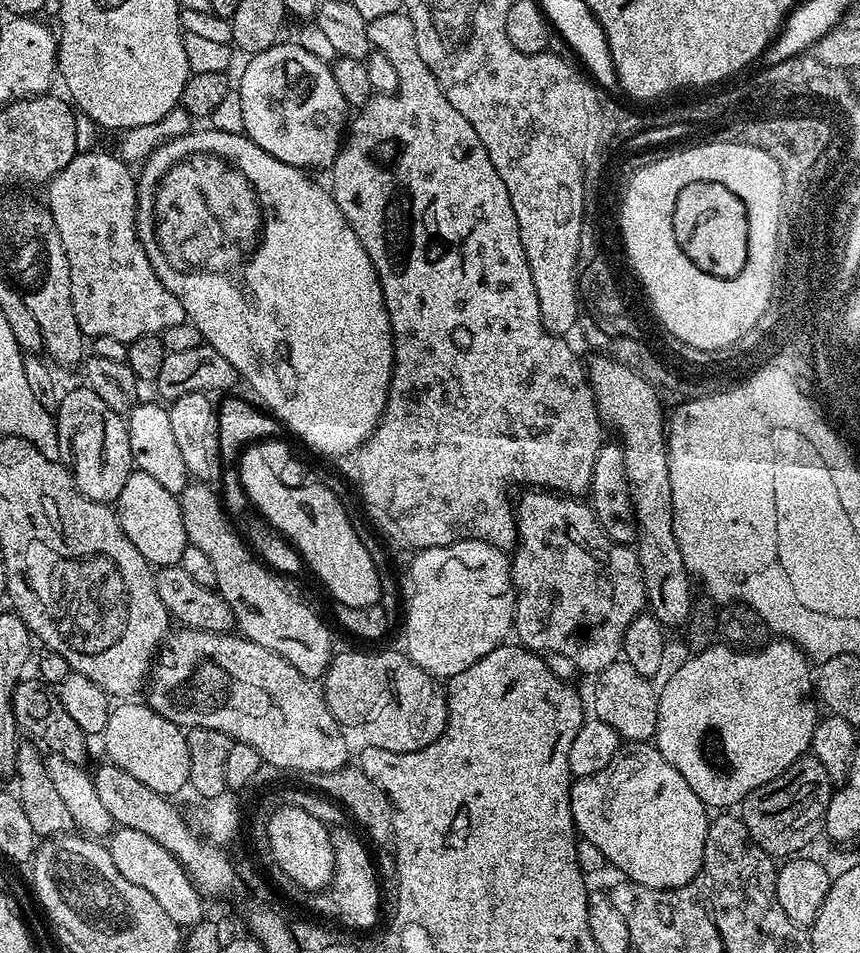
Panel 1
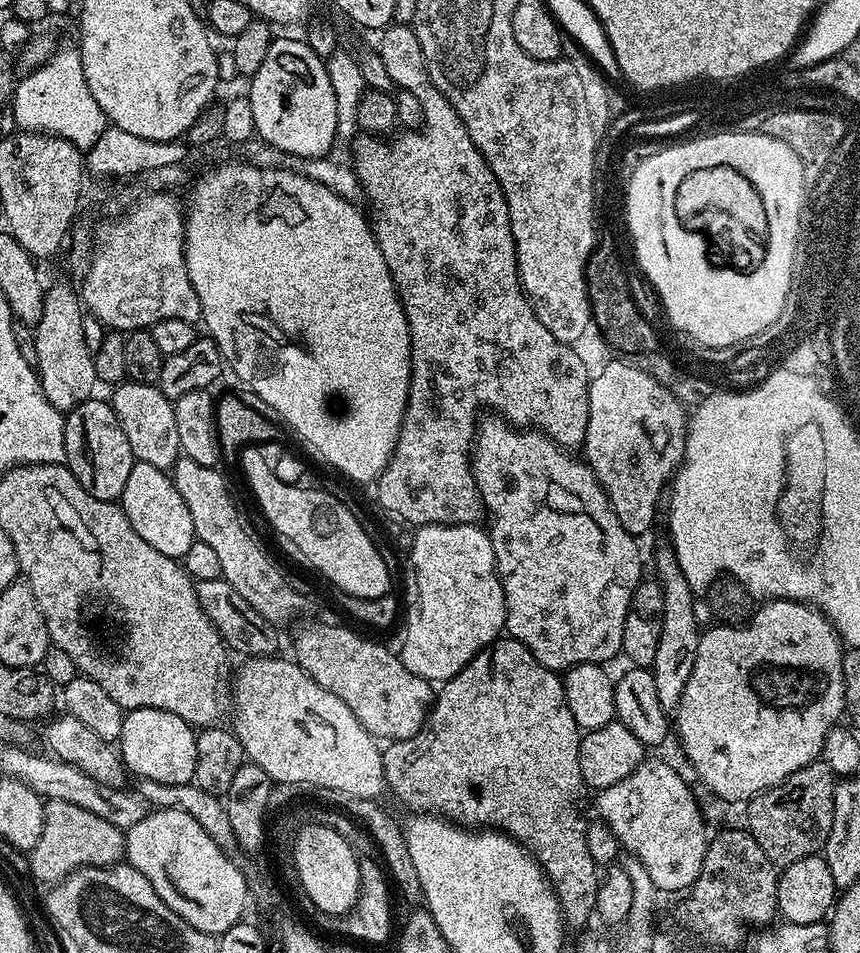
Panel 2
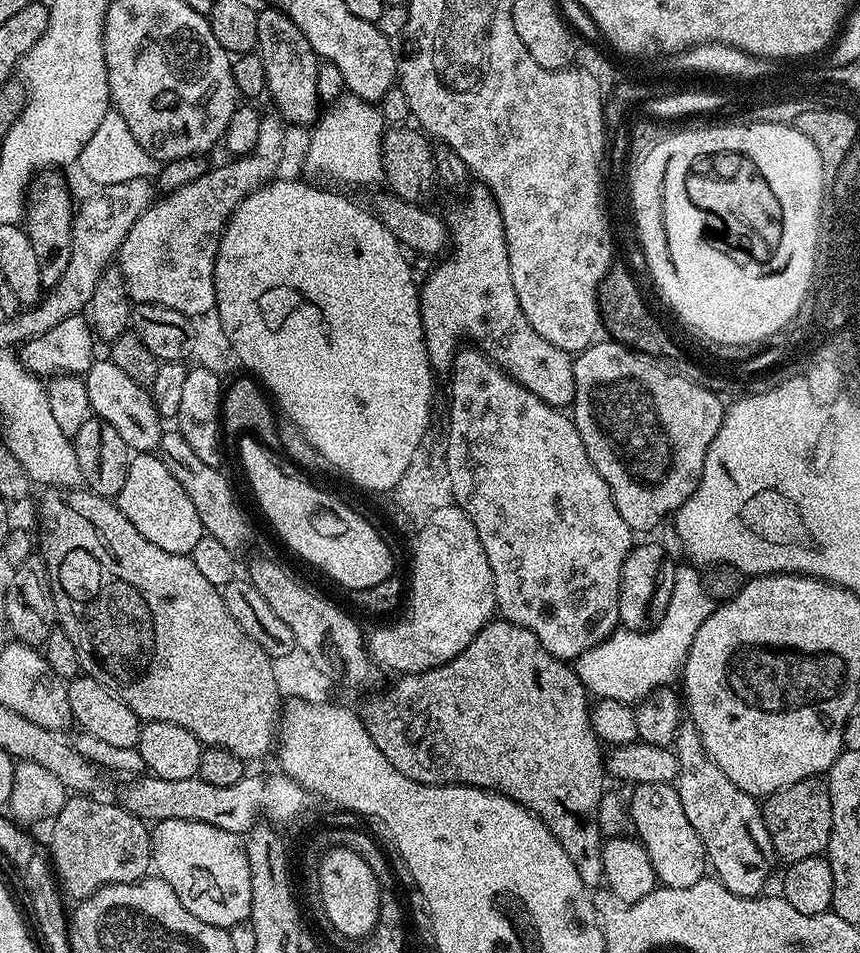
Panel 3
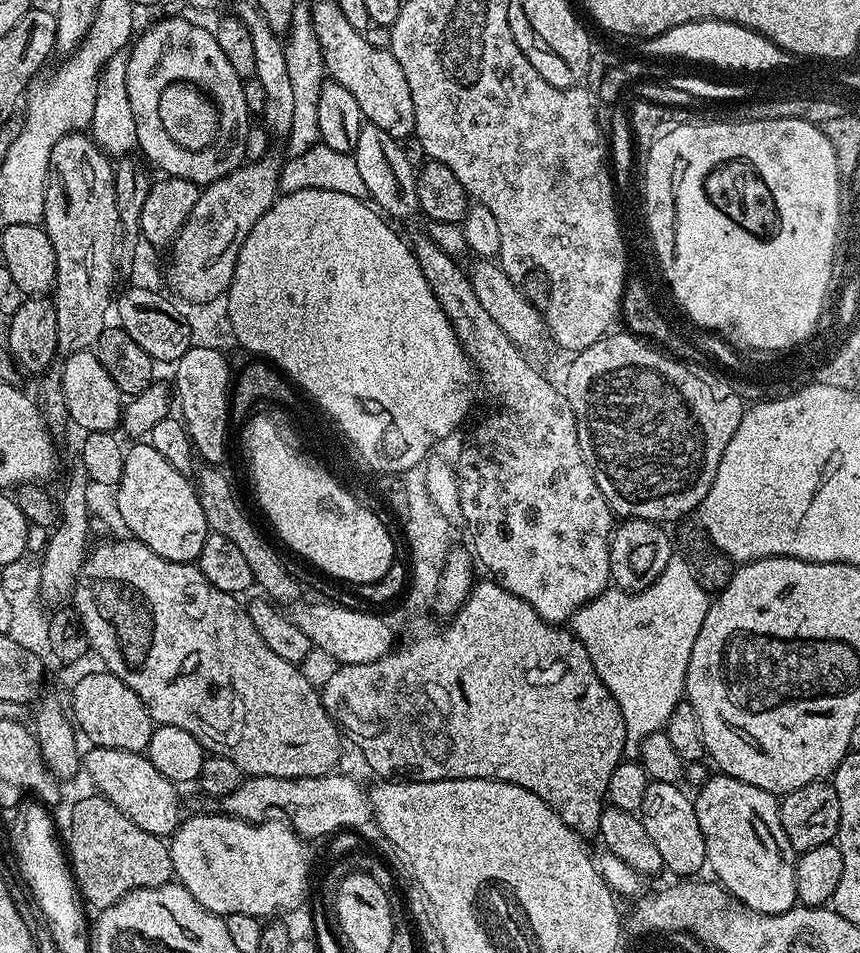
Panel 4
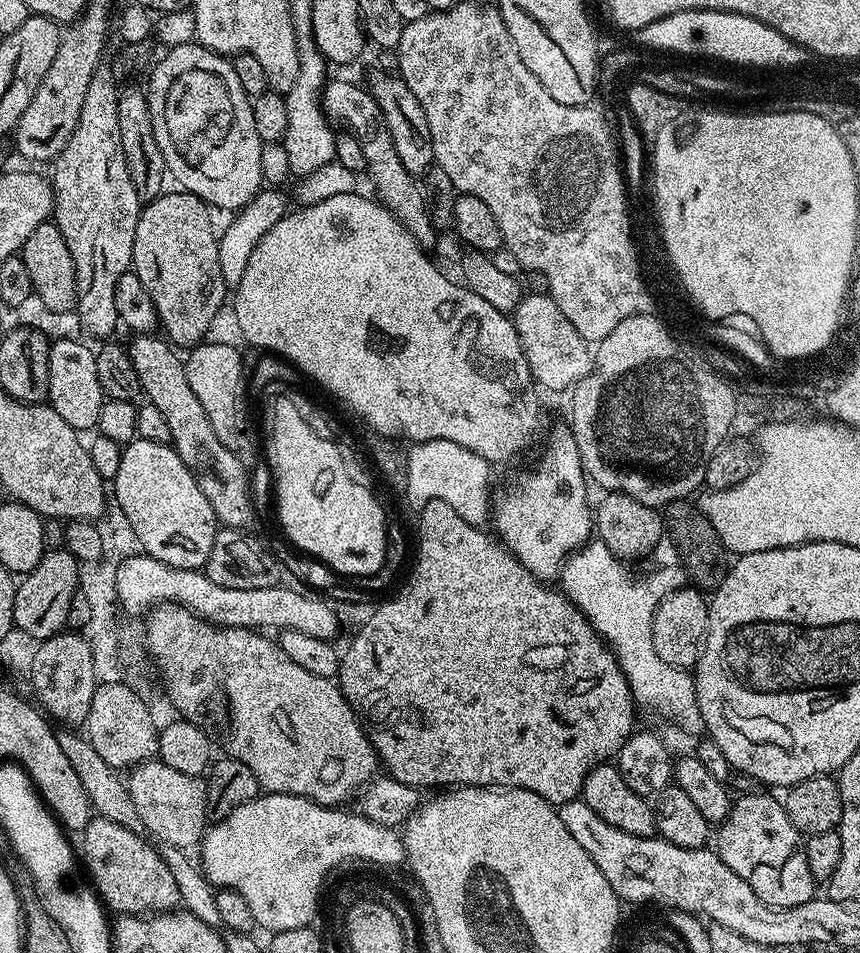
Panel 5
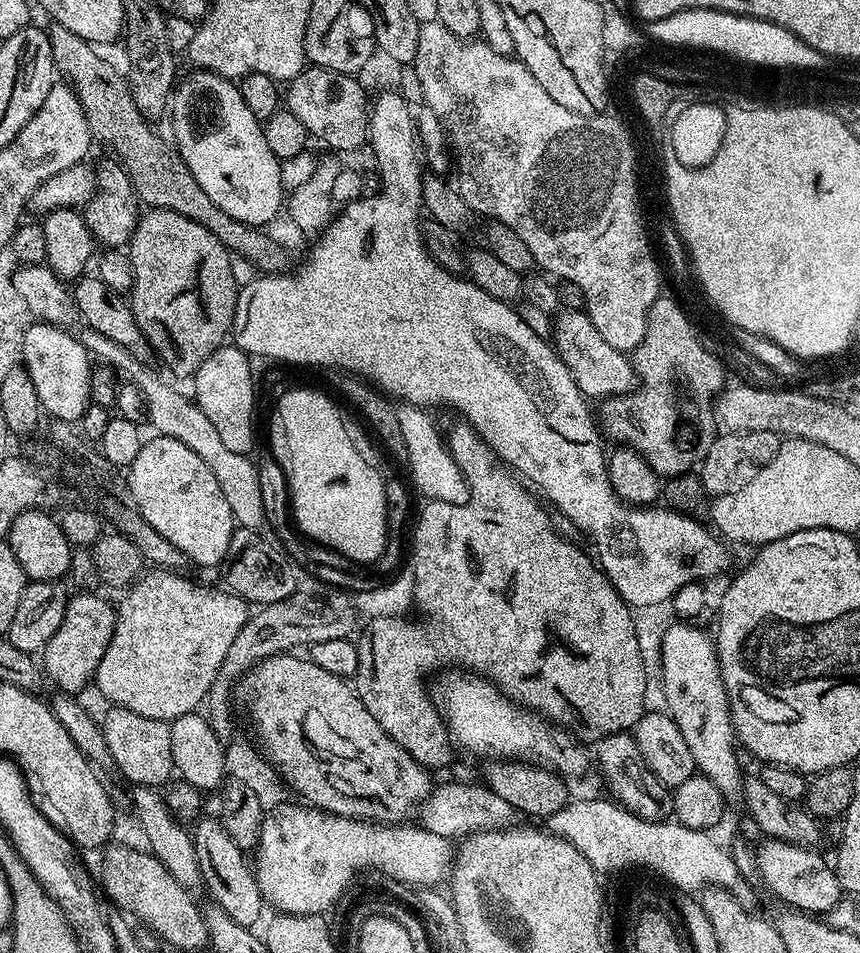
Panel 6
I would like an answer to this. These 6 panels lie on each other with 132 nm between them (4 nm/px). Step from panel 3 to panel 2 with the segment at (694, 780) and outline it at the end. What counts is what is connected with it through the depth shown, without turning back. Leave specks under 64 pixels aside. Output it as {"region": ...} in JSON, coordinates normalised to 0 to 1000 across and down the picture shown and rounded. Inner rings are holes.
{"region":[[[772,569],[772,572],[764,577],[760,604],[770,619],[772,639],[770,665],[765,668],[765,682],[760,685],[760,695],[756,704],[759,707],[760,719],[764,721],[769,745],[781,749],[791,740],[793,724],[798,724],[798,716],[802,716],[802,707],[807,704],[807,690],[812,690],[812,674],[816,666],[816,657],[807,648],[810,626],[802,611],[798,611],[798,602],[793,602],[793,594],[788,594],[788,586],[780,570]]]}

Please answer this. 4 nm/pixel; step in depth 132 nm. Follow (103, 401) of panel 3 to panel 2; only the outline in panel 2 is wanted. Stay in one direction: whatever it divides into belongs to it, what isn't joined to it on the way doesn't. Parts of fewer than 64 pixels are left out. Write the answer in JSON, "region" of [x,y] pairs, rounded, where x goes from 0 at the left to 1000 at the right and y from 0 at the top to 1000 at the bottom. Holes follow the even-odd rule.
{"region":[[[140,401],[129,408],[128,423],[151,464],[155,480],[162,486],[199,493],[212,475],[207,464],[207,443],[202,443],[202,424],[179,403]]]}

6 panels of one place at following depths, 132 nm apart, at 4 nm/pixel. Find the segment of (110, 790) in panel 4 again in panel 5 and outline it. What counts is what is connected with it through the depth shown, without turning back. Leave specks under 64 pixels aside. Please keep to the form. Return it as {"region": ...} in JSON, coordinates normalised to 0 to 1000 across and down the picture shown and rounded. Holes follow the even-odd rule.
{"region":[[[181,795],[152,807],[147,822],[167,870],[180,882],[219,892],[236,880],[242,867],[236,815],[210,812]]]}

